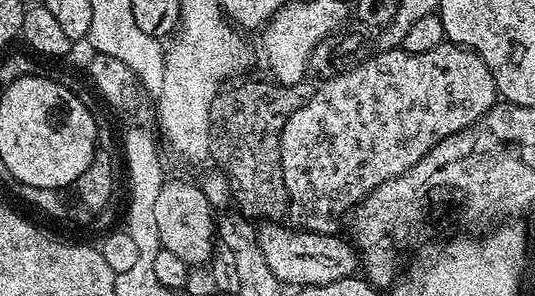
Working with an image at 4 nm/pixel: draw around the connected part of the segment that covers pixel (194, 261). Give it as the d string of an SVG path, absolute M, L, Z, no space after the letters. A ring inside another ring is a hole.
M168 181L161 184L158 199L154 199L154 227L158 227L161 246L178 255L189 266L205 265L213 260L212 241L214 245L214 212L208 206L208 197L196 185L188 181Z

